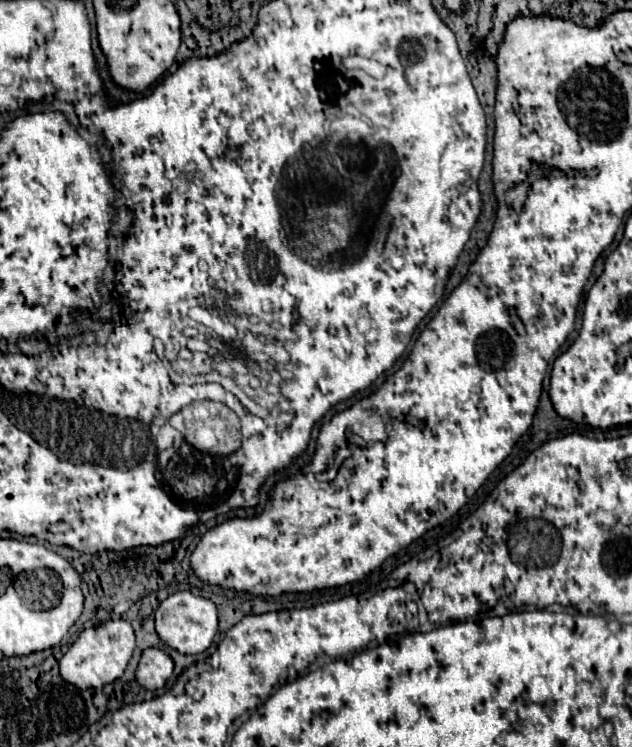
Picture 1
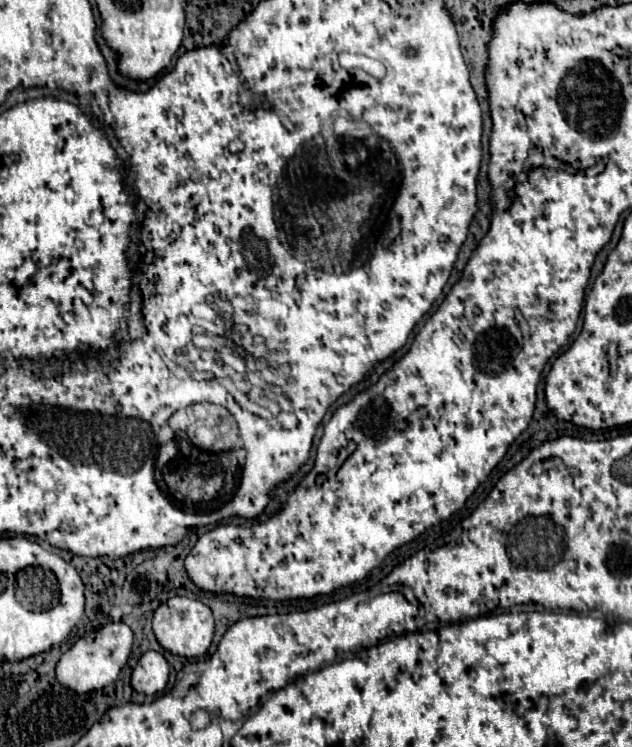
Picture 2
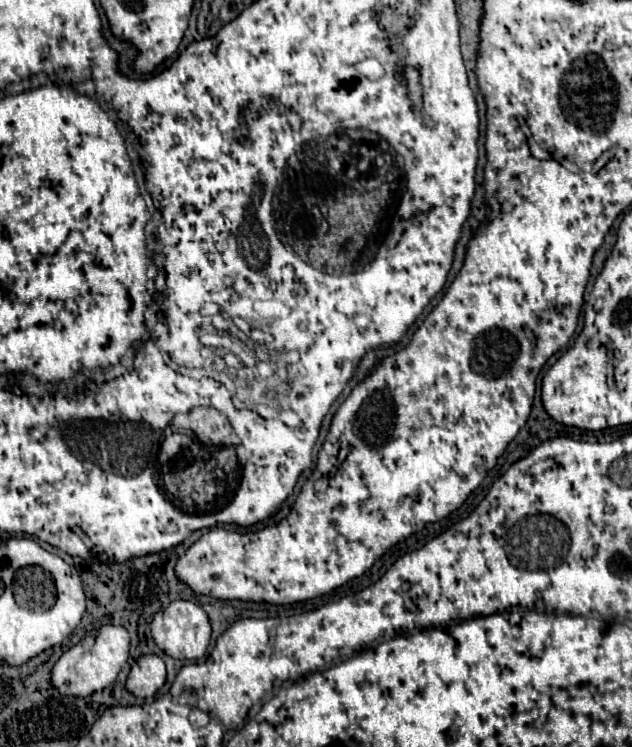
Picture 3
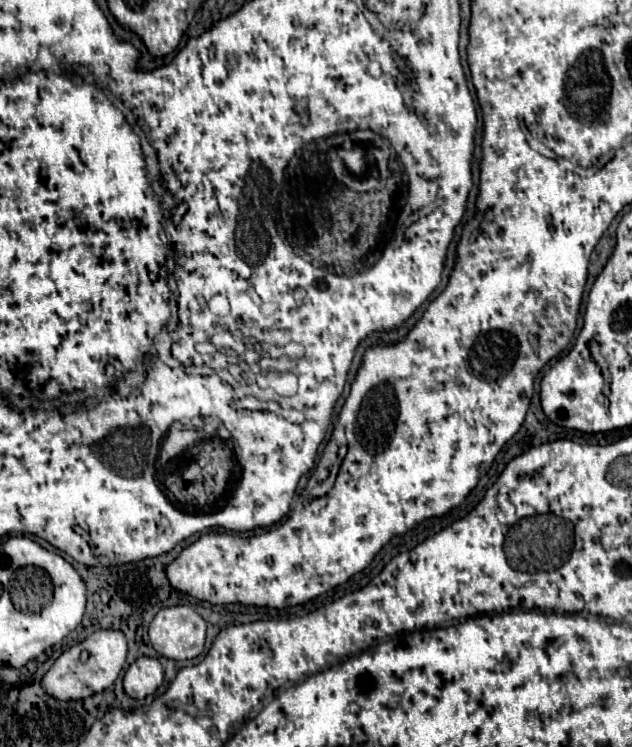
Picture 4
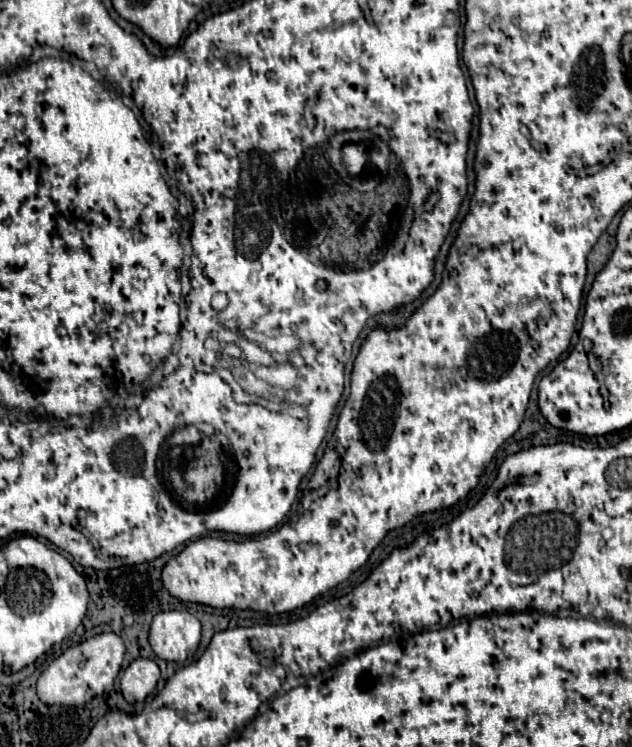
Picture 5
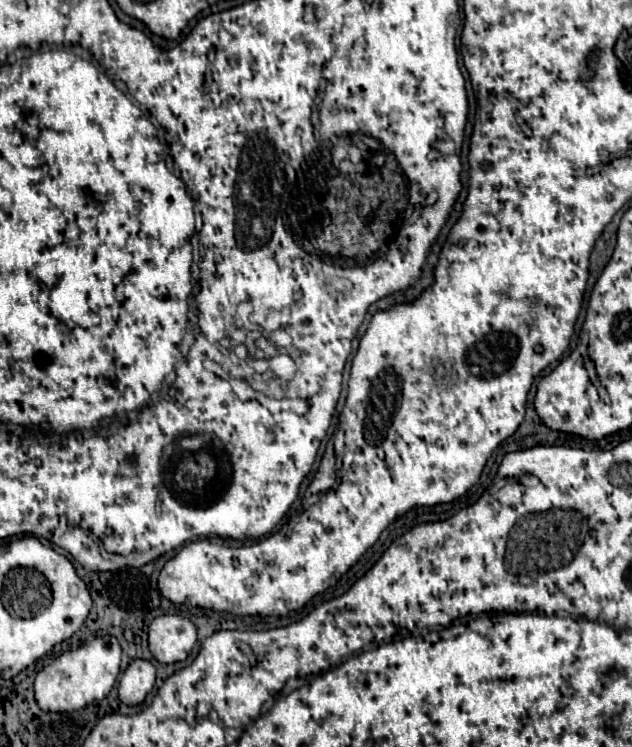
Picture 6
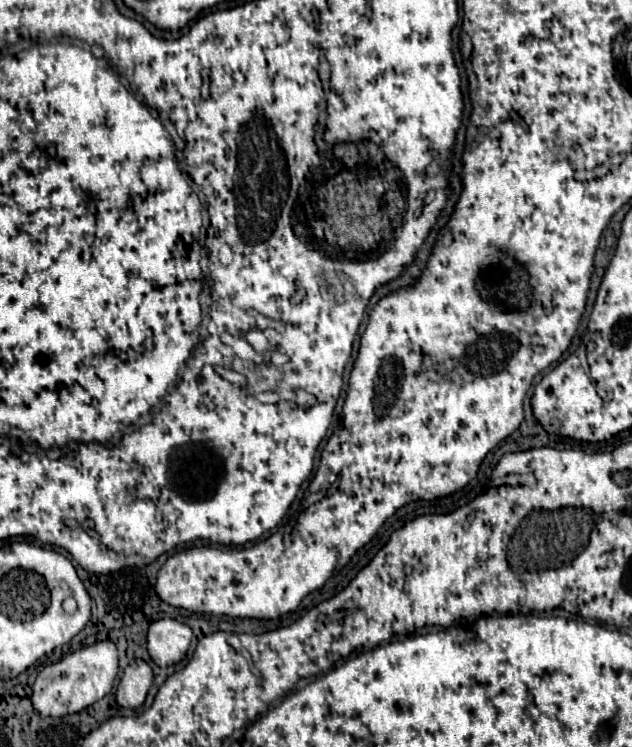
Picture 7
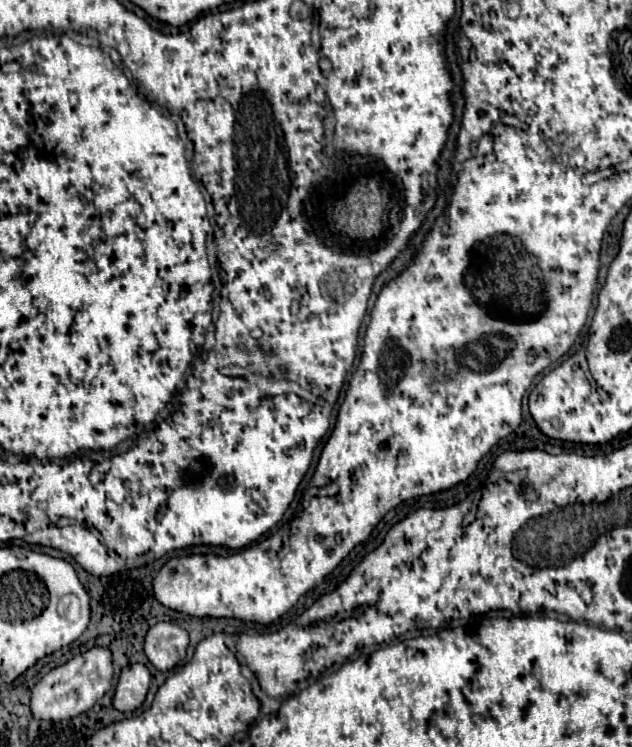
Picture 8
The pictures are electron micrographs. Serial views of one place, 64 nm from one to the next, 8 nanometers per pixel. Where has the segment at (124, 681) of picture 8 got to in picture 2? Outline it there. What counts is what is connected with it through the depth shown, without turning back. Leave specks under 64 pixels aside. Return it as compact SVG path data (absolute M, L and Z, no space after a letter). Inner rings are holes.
M146 652L132 670L130 684L136 692L154 696L164 690L168 682L168 662L160 652Z

